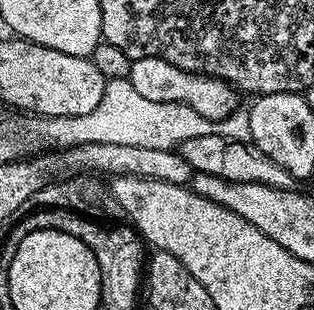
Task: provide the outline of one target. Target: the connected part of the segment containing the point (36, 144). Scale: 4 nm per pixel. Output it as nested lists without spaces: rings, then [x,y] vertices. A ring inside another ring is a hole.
[[[128,78],[108,81],[103,90],[103,99],[99,106],[91,110],[91,114],[75,114],[74,116],[34,116],[21,114],[21,155],[23,158],[30,154],[40,153],[42,150],[64,150],[74,144],[106,144],[107,146],[148,146],[155,150],[167,150],[179,146],[191,138],[199,138],[199,134],[211,134],[216,131],[230,140],[251,141],[251,126],[249,113],[238,110],[230,114],[225,120],[214,121],[203,118],[203,114],[191,110],[183,102],[151,102],[151,98],[143,98],[143,94],[135,91]]]

